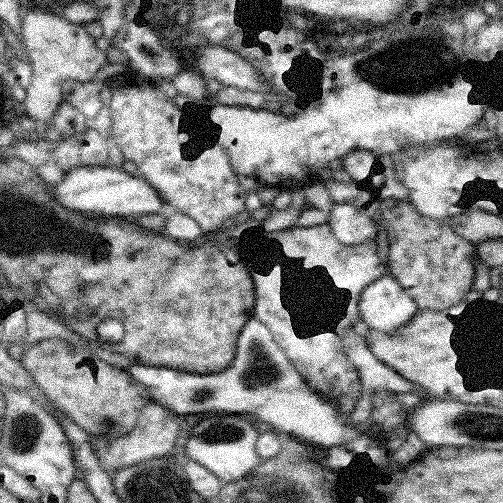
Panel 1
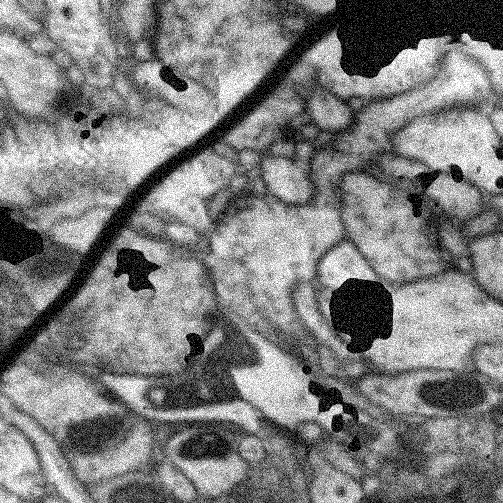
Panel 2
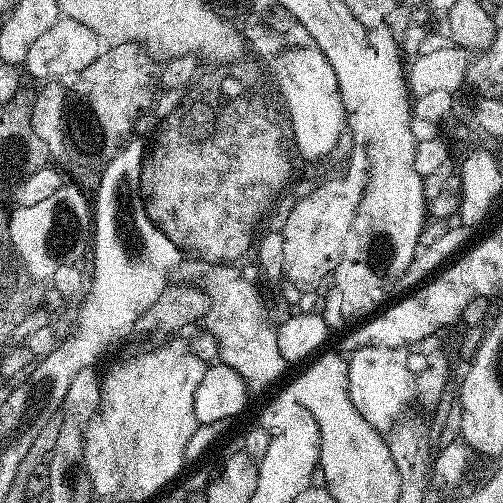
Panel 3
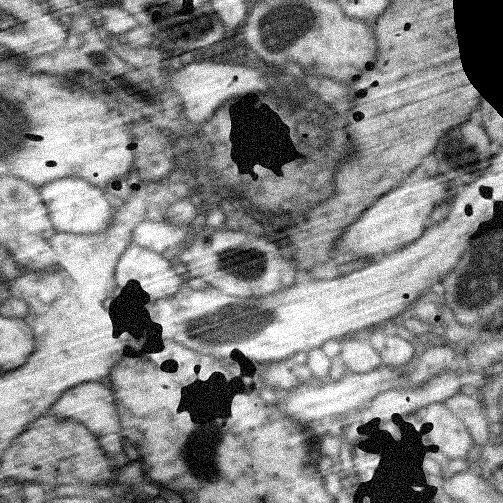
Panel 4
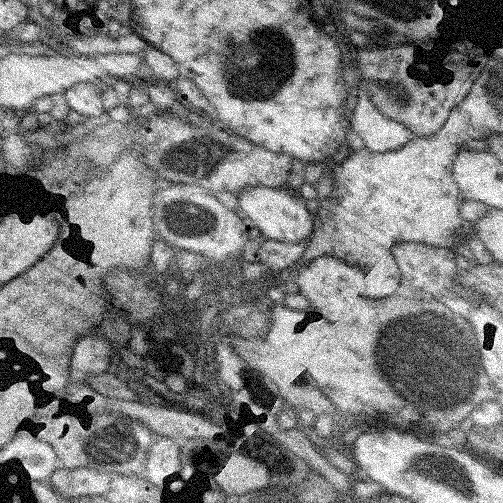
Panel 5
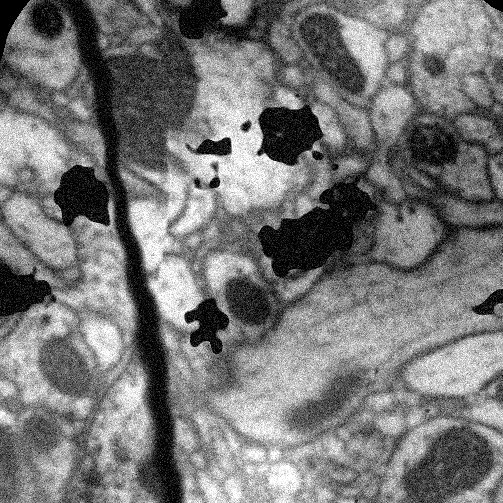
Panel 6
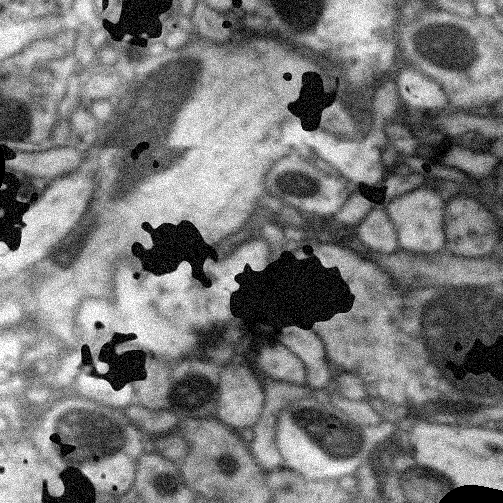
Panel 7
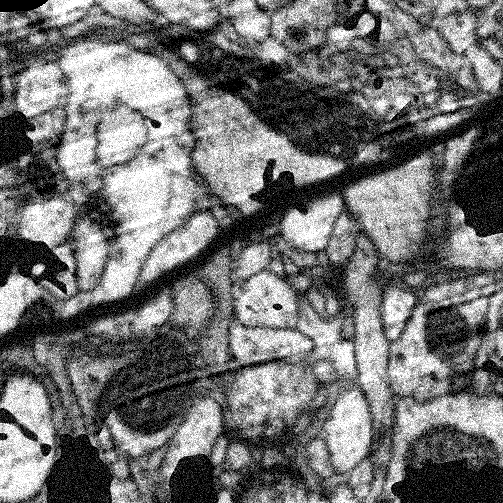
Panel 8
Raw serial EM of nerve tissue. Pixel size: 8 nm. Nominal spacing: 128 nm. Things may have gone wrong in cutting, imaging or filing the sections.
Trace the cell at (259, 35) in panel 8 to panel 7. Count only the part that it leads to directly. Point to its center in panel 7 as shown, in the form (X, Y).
(48, 165)

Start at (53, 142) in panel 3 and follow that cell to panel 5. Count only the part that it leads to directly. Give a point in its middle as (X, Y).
(80, 482)

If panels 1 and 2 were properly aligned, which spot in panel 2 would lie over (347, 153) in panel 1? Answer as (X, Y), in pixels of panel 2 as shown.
(326, 109)

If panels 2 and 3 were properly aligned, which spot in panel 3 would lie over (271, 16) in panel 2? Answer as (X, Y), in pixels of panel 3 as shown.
(477, 285)

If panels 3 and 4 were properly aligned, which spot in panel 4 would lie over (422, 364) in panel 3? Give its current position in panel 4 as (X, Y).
(107, 450)

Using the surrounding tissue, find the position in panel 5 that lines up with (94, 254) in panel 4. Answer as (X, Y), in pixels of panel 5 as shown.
(333, 245)

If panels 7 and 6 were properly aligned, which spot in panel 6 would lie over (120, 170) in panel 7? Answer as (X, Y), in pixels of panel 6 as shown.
(408, 373)

